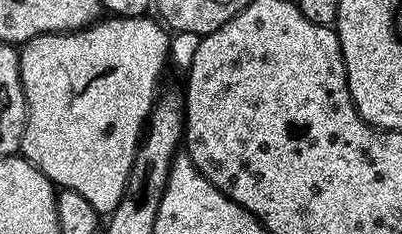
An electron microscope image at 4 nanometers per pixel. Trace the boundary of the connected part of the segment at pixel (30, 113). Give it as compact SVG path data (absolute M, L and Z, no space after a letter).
M109 16L104 20L94 22L92 26L86 26L83 30L62 32L60 34L40 34L37 38L24 43L23 49L20 51L21 86L25 90L25 108L27 111L25 131L21 137L20 153L36 170L41 170L45 173L54 187L79 192L79 196L83 196L83 200L87 200L87 204L91 204L91 208L95 208L98 215L108 216L112 214L116 206L122 205L123 199L126 197L127 187L130 185L131 175L135 170L133 161L136 158L138 161L139 158L139 150L137 154L137 137L140 134L142 137L143 127L146 125L155 105L155 95L158 93L157 81L160 80L161 69L164 68L165 62L167 63L169 58L170 41L171 38L166 27L156 17L118 18Z

